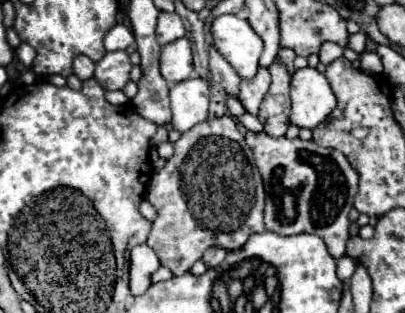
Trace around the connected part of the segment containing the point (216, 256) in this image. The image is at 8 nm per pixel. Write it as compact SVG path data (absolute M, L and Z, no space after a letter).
M212 246L212 248L208 248L206 252L204 252L204 262L208 264L208 268L216 268L222 260L224 260L224 256L226 256L226 250L224 248L220 248L220 246Z

